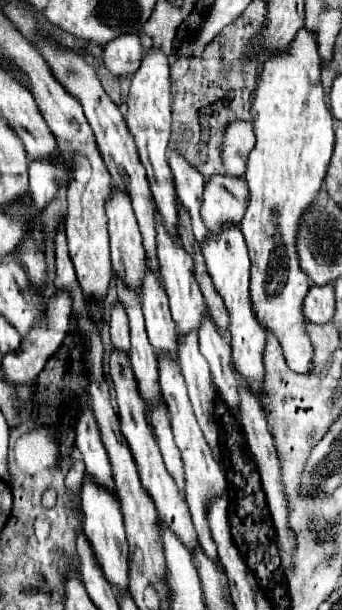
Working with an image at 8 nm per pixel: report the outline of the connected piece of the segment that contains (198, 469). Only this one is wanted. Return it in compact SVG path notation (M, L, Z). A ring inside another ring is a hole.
M159 353L157 361L159 361L161 393L165 397L165 403L169 405L173 437L175 437L175 443L177 443L177 447L181 451L183 465L185 465L185 481L187 481L185 497L187 497L187 507L191 511L191 519L193 519L193 525L195 525L195 531L197 531L201 547L205 549L205 553L209 557L217 559L217 549L215 549L215 543L211 539L211 533L209 533L209 527L207 527L207 521L205 521L205 509L207 509L207 505L209 505L209 501L213 497L219 497L221 493L225 493L225 489L227 489L225 473L221 469L221 463L213 457L213 451L209 449L209 443L205 441L205 437L203 437L203 433L201 433L201 429L197 425L197 419L195 419L195 413L193 413L191 401L187 397L185 381L183 381L183 375L181 375L177 359L173 355L169 355L169 353Z

